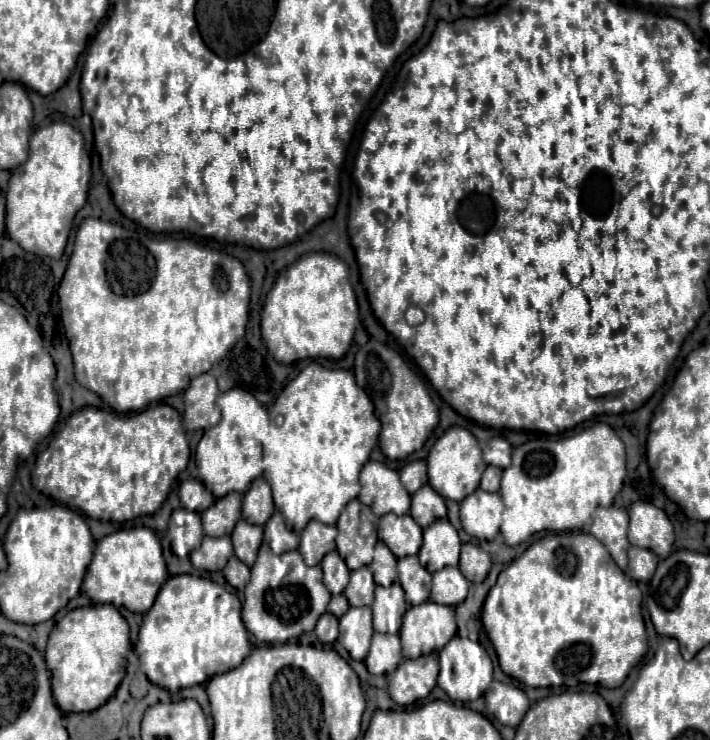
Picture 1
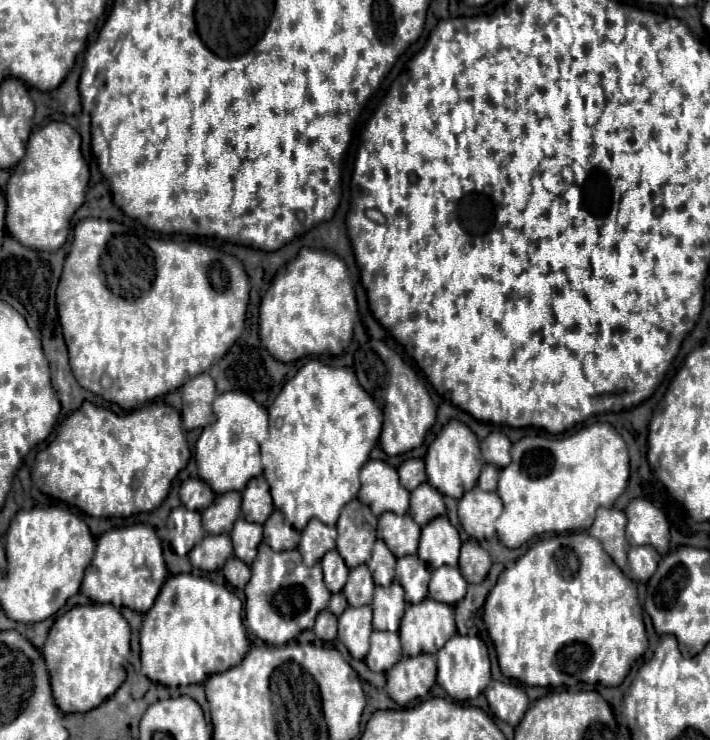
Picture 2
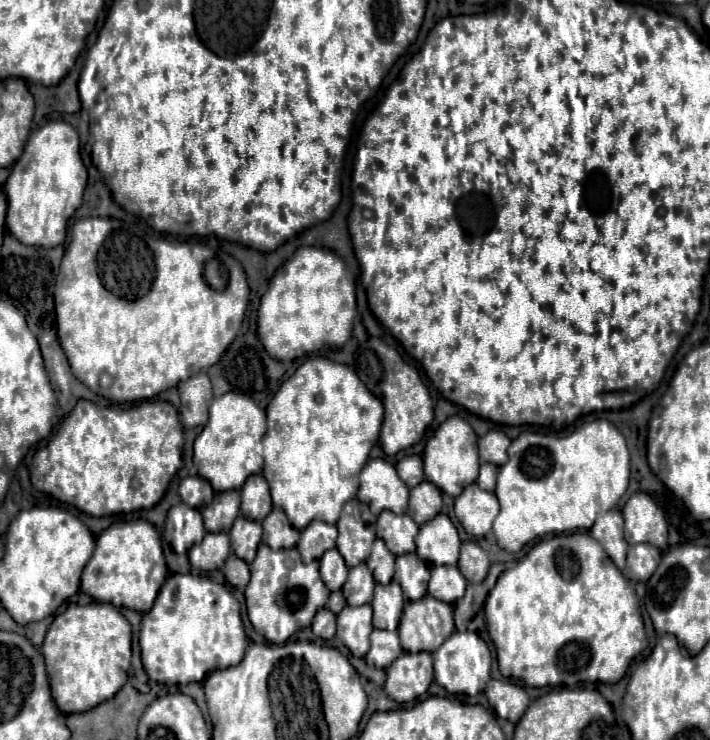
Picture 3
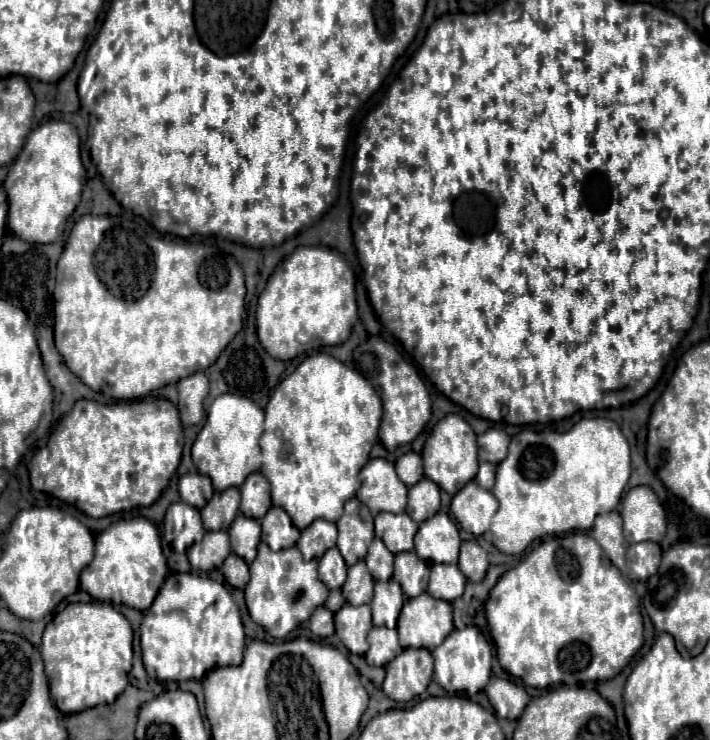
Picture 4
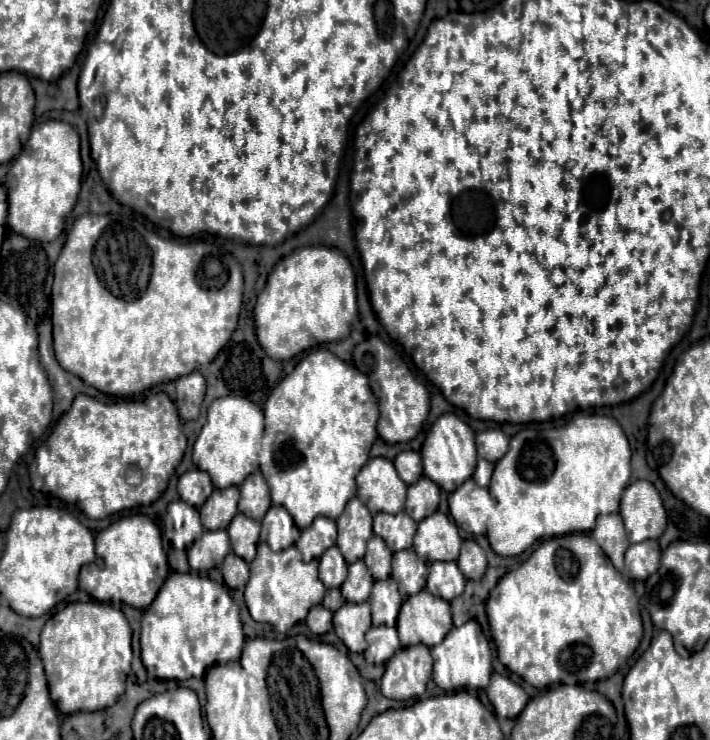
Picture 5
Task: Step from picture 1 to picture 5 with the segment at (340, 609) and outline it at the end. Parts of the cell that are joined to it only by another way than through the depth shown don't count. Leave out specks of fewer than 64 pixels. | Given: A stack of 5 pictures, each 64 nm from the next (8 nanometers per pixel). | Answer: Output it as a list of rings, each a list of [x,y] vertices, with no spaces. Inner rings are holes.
[[[328,590],[326,596],[324,596],[324,602],[322,602],[328,610],[336,612],[336,608],[340,608],[344,604],[344,598],[340,594],[340,590]]]

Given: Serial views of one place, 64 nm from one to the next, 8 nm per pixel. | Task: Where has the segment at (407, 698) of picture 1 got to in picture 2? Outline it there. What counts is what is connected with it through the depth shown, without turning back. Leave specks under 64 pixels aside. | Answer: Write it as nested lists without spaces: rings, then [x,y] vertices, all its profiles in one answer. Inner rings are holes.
[[[418,654],[412,658],[402,658],[392,670],[386,672],[388,696],[404,706],[416,698],[430,692],[436,682],[436,658],[432,654]]]

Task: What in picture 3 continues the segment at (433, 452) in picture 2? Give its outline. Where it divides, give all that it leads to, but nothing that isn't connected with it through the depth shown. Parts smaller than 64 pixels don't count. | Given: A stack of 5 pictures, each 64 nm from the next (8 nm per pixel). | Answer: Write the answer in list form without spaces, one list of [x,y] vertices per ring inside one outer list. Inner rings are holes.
[[[450,416],[446,422],[440,424],[440,428],[434,432],[434,436],[428,440],[424,450],[424,474],[426,480],[432,480],[436,488],[446,492],[448,496],[460,496],[460,492],[476,482],[480,460],[478,460],[478,448],[476,448],[478,436],[472,430],[472,426],[462,420],[460,416]]]

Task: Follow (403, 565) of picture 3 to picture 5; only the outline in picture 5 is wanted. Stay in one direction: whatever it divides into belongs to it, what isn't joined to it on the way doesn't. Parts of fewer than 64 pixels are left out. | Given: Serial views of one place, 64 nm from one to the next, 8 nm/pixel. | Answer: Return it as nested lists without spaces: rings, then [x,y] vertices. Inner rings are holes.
[[[400,550],[392,560],[392,578],[398,582],[402,596],[412,596],[424,590],[428,566],[416,556],[414,550]]]

